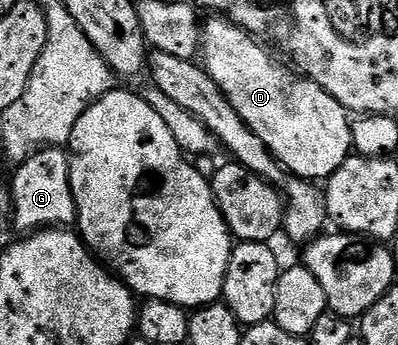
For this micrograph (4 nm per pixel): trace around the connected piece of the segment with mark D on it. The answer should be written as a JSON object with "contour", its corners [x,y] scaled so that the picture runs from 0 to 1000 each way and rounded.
{"contour":[[[533,46],[525,49],[525,64],[515,61],[508,75],[508,157],[515,157],[515,168],[508,171],[508,188],[515,203],[523,206],[523,214],[533,229],[538,232],[538,243],[548,243],[548,255],[558,255],[558,267],[568,278],[568,290],[578,290],[578,301],[588,313],[588,325],[598,325],[598,336],[603,345],[621,359],[621,365],[648,394],[648,406],[658,406],[658,417],[668,417],[668,429],[686,446],[688,455],[693,455],[696,470],[704,472],[706,481],[714,484],[716,493],[724,496],[726,504],[744,507],[746,516],[769,516],[776,522],[819,522],[842,499],[844,490],[849,490],[869,461],[887,443],[889,426],[884,417],[884,354],[879,351],[879,330],[877,322],[867,319],[864,307],[859,301],[849,301],[849,290],[839,290],[839,278],[829,278],[824,270],[817,267],[817,261],[809,258],[807,249],[799,246],[794,238],[784,238],[769,223],[756,220],[741,200],[726,197],[721,188],[719,194],[711,191],[704,180],[691,180],[688,171],[681,168],[678,159],[671,157],[668,148],[661,145],[658,136],[651,133],[646,113],[636,107],[636,101],[626,99],[623,90],[606,81],[606,75],[590,75],[585,64],[575,64],[570,52],[560,46]]]}

